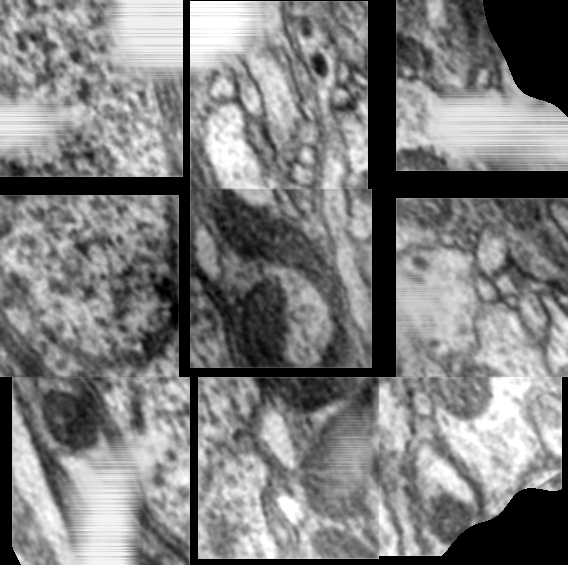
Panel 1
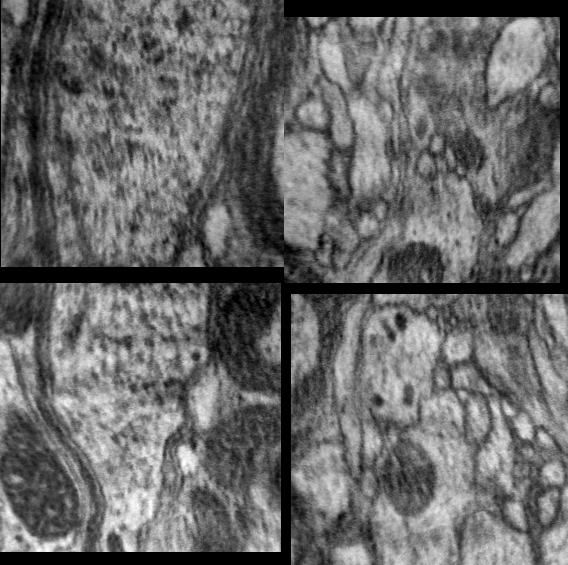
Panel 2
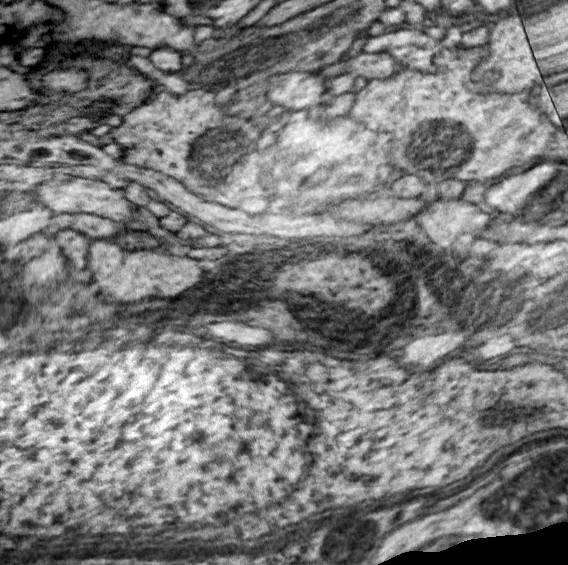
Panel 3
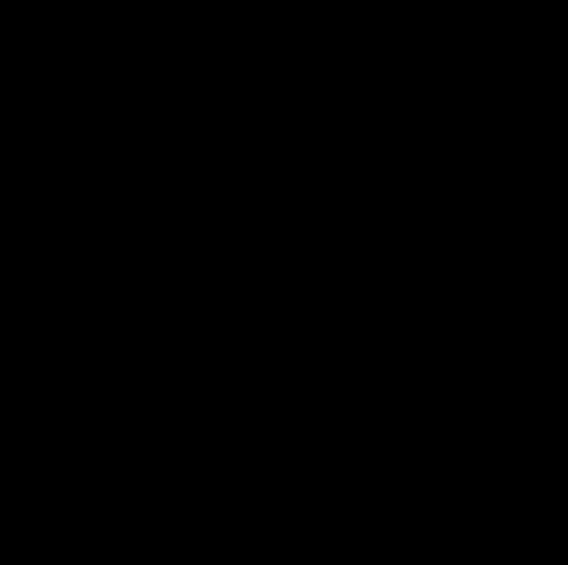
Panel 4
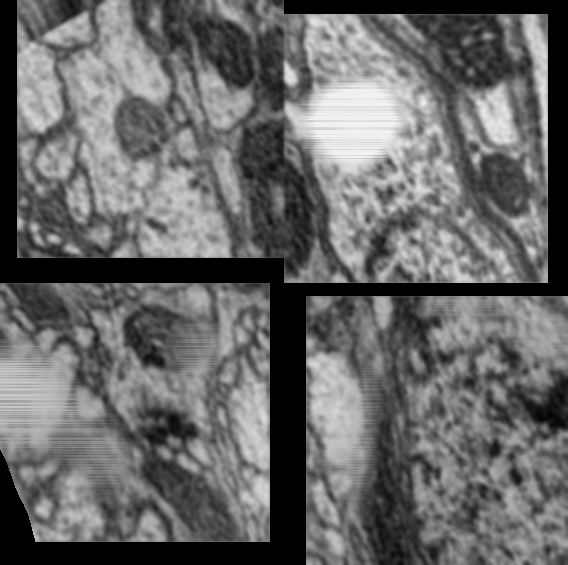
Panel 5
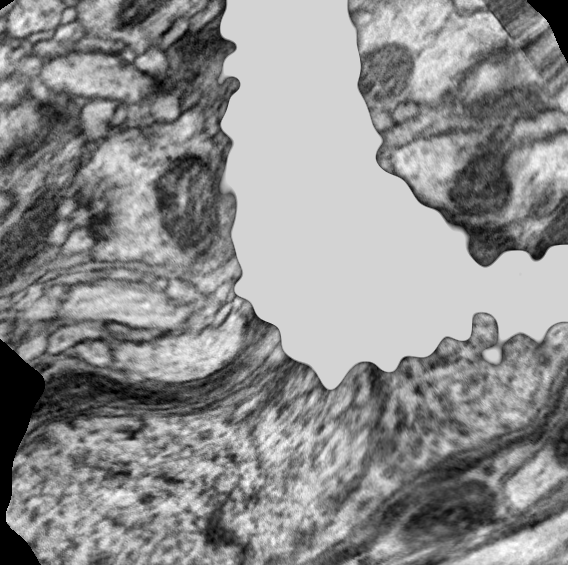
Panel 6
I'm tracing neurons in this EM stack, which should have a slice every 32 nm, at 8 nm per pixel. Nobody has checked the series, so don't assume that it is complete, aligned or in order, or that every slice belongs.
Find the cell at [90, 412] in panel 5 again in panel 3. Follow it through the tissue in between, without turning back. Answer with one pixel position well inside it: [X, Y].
[168, 58]

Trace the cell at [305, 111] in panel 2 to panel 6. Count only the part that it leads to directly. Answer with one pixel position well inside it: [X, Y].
[94, 352]

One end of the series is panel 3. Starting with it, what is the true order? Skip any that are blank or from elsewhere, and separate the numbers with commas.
3, 1, 2, 6, 5

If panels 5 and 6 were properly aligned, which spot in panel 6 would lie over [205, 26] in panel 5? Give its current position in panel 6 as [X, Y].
[499, 152]

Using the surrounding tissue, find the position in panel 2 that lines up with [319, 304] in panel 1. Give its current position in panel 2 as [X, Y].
[314, 338]

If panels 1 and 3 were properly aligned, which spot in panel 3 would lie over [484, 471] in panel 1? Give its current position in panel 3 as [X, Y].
[527, 151]

